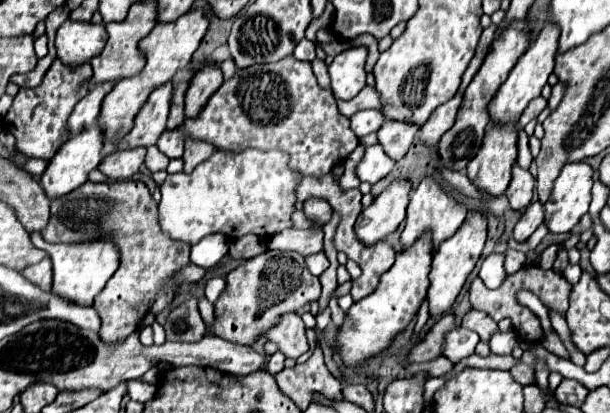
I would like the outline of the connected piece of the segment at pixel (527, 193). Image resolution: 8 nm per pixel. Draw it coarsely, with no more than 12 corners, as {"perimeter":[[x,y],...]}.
{"perimeter":[[513,165],[505,191],[509,205],[523,211],[533,197],[535,179],[527,169]]}

